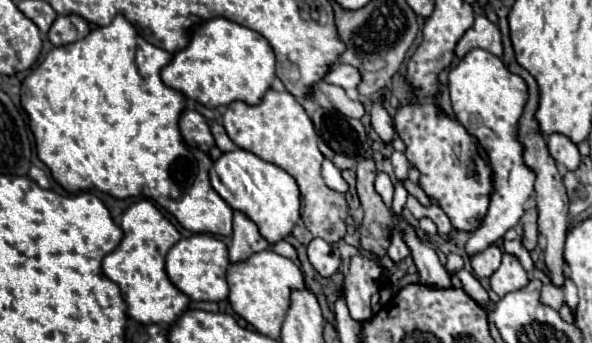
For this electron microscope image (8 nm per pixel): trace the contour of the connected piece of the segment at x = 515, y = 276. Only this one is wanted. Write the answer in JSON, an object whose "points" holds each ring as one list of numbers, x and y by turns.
{"points":[[503,254,503,262,499,270,491,276,491,290,499,298,503,298,505,294,513,290,521,290,521,286,527,286,527,284,529,284,529,276,519,264,519,260,511,254]]}

